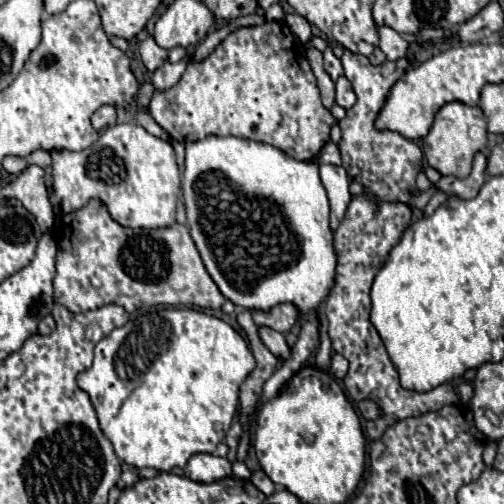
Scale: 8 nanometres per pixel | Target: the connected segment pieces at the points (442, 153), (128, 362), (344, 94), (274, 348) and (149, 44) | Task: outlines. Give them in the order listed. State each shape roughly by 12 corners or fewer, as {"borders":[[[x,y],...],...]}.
{"borders":[[[445,104],[423,140],[443,176],[469,176],[487,150],[479,106]],[[133,314],[77,386],[119,460],[215,450],[255,368],[227,322]],[[345,76],[335,82],[337,102],[345,110],[355,104],[355,92]],[[259,326],[259,338],[275,356],[289,358],[283,334]],[[151,36],[141,42],[139,54],[149,72],[167,60]]]}

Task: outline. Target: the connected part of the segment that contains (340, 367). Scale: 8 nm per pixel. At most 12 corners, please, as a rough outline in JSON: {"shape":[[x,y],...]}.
{"shape":[[335,352],[329,370],[335,378],[345,378],[347,360]]}

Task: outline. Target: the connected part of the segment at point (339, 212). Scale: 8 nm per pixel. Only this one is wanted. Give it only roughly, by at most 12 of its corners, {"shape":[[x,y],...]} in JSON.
{"shape":[[319,166],[335,232],[351,202],[343,166]]}

